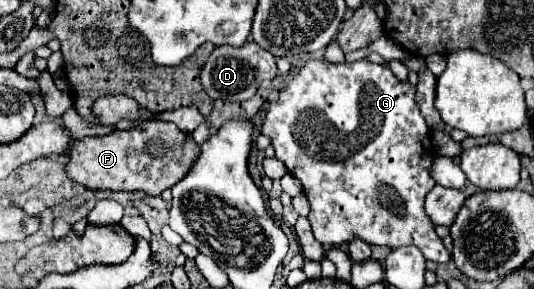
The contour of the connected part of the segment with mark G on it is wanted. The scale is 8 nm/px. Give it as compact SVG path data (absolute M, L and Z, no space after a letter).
M310 60L306 66L292 78L292 82L280 90L278 102L272 102L268 106L266 120L262 124L262 134L266 134L272 140L272 146L276 148L276 158L284 162L290 174L294 174L302 186L304 194L312 206L308 220L312 224L312 232L320 244L328 246L340 246L352 240L352 236L360 236L368 244L378 244L378 246L388 246L388 248L400 248L400 246L418 246L420 252L424 254L426 260L438 262L438 264L448 264L452 260L452 254L444 248L442 240L434 232L432 222L428 220L424 212L424 198L426 194L436 186L434 178L430 176L430 164L432 164L432 142L430 142L430 128L426 120L422 118L420 110L416 108L416 88L410 82L400 82L392 70L386 64L372 64L368 60L358 60L358 62L342 62L342 64L330 64L326 60Z

